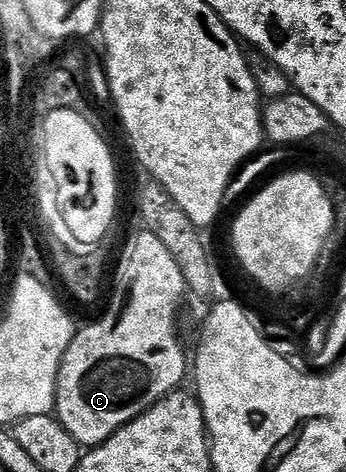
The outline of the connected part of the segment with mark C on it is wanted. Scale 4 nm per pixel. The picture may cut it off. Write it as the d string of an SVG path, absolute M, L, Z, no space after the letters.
M146 229L141 235L136 235L128 243L128 252L124 255L124 272L120 275L120 287L124 290L124 296L120 299L120 308L116 311L116 316L108 315L105 319L100 319L97 323L92 323L88 328L77 330L75 339L68 346L68 351L64 355L64 361L60 364L60 372L56 378L56 406L54 408L55 418L74 437L74 441L80 444L81 448L91 449L100 446L108 440L111 435L118 429L122 429L130 421L137 419L142 413L146 413L160 399L165 399L168 395L177 390L176 387L184 379L184 374L189 374L190 359L184 356L184 347L179 343L176 337L176 310L180 307L180 302L186 295L186 284L184 271L180 268L180 263L169 249L167 244L160 240L155 230Z

